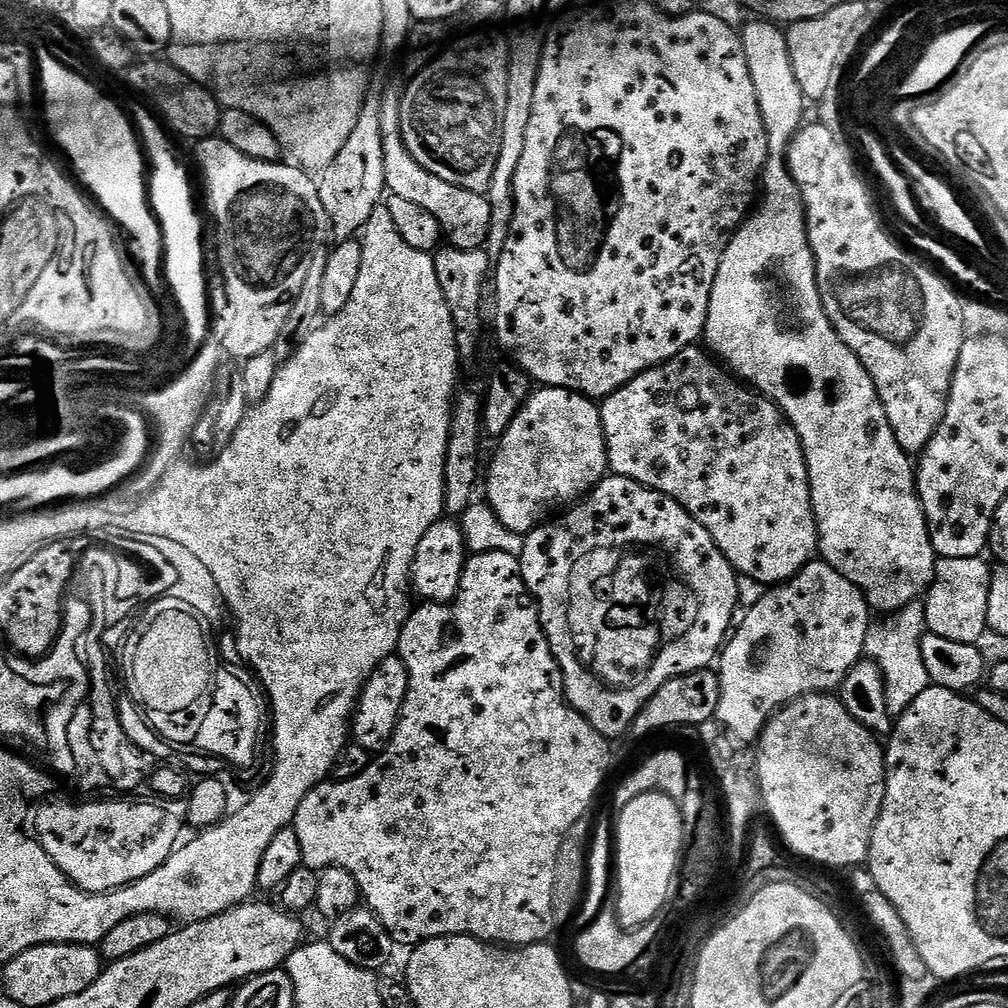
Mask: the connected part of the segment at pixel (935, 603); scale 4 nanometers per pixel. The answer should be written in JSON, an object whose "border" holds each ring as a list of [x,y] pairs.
{"border":[[[983,555],[974,558],[937,559],[936,576],[923,601],[923,623],[933,636],[950,638],[950,642],[976,644],[988,632],[986,598],[990,598],[992,568]]]}

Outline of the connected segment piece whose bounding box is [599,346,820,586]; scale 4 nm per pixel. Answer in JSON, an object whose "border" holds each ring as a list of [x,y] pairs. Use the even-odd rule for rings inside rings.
{"border":[[[693,346],[682,350],[665,364],[659,364],[638,374],[633,380],[626,382],[626,386],[604,397],[599,410],[606,438],[608,467],[615,475],[625,476],[642,486],[653,488],[655,492],[666,494],[671,500],[683,506],[707,530],[710,538],[714,538],[718,550],[722,550],[724,557],[731,562],[739,575],[754,578],[765,586],[783,584],[786,580],[793,580],[814,559],[820,542],[820,531],[816,528],[816,515],[812,509],[812,487],[808,481],[808,464],[804,461],[804,448],[794,426],[773,400],[753,390],[735,375],[729,374],[703,347],[701,348]]]}

